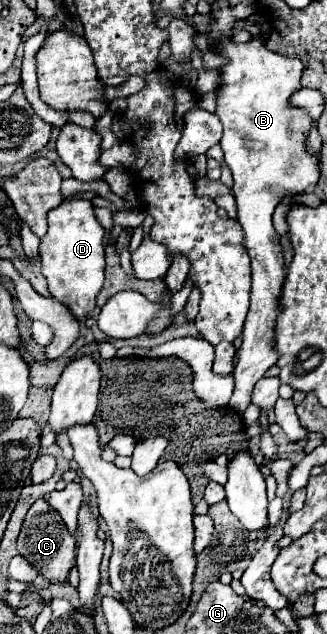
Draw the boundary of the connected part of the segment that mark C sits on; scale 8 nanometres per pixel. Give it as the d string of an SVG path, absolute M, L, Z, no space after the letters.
M44 499L34 501L34 505L26 513L22 531L18 535L18 553L36 571L40 571L40 575L46 581L62 583L62 581L68 579L68 573L70 573L70 569L74 565L74 547L76 547L76 539L70 535L64 521L60 519L60 515Z

